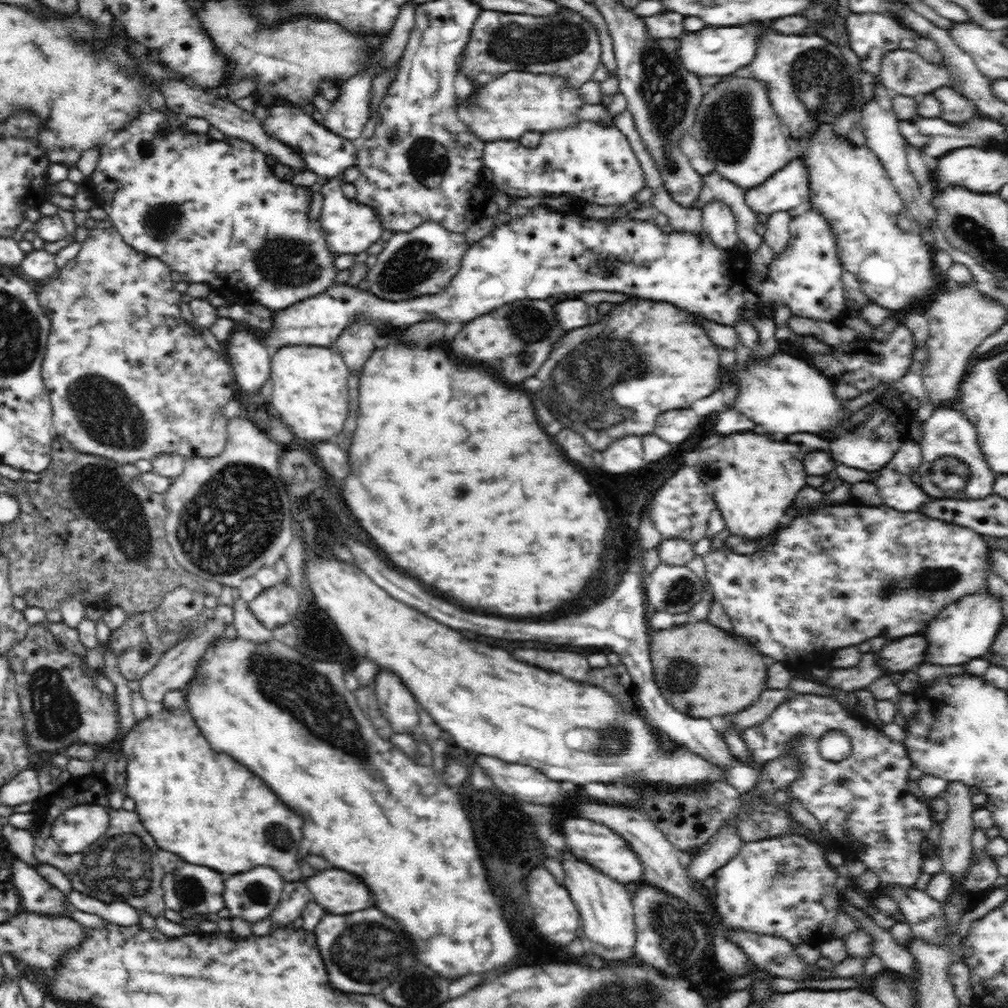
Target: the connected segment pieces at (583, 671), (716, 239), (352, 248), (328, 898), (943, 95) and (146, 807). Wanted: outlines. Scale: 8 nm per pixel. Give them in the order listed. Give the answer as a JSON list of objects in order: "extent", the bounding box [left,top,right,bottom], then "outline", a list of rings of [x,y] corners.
[{"extent":[514,648,588,682],"outline":[[[532,648],[514,650],[514,658],[522,658],[522,662],[530,662],[532,666],[546,666],[546,670],[558,670],[558,674],[566,674],[566,678],[574,678],[576,682],[584,682],[588,676],[588,660],[574,652],[546,652]]]},{"extent":[702,200,738,248],"outline":[[[719,200],[708,202],[702,211],[702,230],[710,240],[721,248],[735,248],[738,245],[737,222],[730,207]]]},{"extent":[318,173,382,255],"outline":[[[343,173],[334,178],[328,179],[326,184],[322,185],[323,206],[318,218],[319,226],[324,230],[324,240],[326,249],[337,255],[356,255],[364,252],[380,240],[382,236],[382,221],[376,215],[374,207],[364,205],[354,199],[348,199],[342,190]]]},{"extent":[306,870,374,914],"outline":[[[344,870],[317,871],[306,880],[306,884],[314,896],[314,902],[330,914],[350,914],[354,910],[374,906],[368,888],[354,874]]]},{"extent":[932,86,977,124],"outline":[[[942,86],[936,88],[932,94],[940,101],[942,112],[939,118],[952,124],[964,124],[968,122],[977,109],[970,102],[970,99],[956,91],[952,86]]]},{"extent":[120,708,302,880],"outline":[[[163,708],[160,712],[150,714],[146,718],[139,720],[138,724],[135,724],[131,730],[124,732],[120,743],[122,749],[120,754],[124,754],[126,760],[128,760],[128,766],[126,766],[126,772],[128,772],[128,776],[126,776],[128,778],[128,782],[126,782],[128,796],[136,802],[136,812],[140,816],[140,822],[154,836],[156,844],[162,850],[178,854],[184,862],[198,864],[198,866],[208,866],[212,870],[226,872],[226,874],[246,872],[246,870],[252,870],[254,866],[270,866],[284,880],[300,880],[302,878],[302,872],[300,872],[300,866],[298,866],[298,848],[300,848],[300,842],[302,842],[302,818],[296,816],[294,812],[290,812],[280,802],[280,798],[276,798],[276,794],[258,776],[254,776],[246,766],[238,766],[238,762],[234,762],[232,758],[226,758],[226,756],[216,758],[214,752],[210,750],[208,742],[200,740],[200,730],[198,730],[198,726],[194,726],[194,717],[190,717],[190,714],[186,713],[186,711],[172,714],[172,711]]]}]

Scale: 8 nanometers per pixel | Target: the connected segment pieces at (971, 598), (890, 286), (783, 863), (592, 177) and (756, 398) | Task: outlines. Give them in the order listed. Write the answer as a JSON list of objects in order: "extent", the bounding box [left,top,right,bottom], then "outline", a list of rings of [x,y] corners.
[{"extent":[923,589,1004,666],"outline":[[[989,589],[963,595],[958,602],[945,606],[936,618],[926,625],[924,636],[928,646],[923,663],[934,666],[956,666],[970,662],[973,658],[986,657],[1004,620],[1001,599]]]},{"extent":[797,124,936,312],"outline":[[[820,124],[814,132],[797,140],[802,147],[799,158],[805,159],[809,169],[809,202],[812,210],[817,210],[837,237],[837,254],[841,256],[842,266],[857,277],[862,284],[862,292],[872,302],[892,311],[906,312],[906,308],[916,308],[918,302],[932,296],[936,288],[936,271],[934,271],[934,249],[931,241],[912,221],[906,221],[905,201],[892,184],[881,160],[868,147],[854,147],[850,140],[834,133],[832,125]]]},{"extent":[715,834,838,947],"outline":[[[781,834],[770,838],[755,839],[754,842],[746,842],[736,853],[730,862],[715,870],[716,899],[715,912],[721,918],[721,924],[725,928],[743,928],[756,934],[771,934],[789,940],[795,947],[798,944],[810,944],[817,946],[831,938],[832,925],[835,923],[838,910],[838,894],[834,882],[838,874],[830,868],[830,864],[824,858],[824,848],[820,844],[808,842],[806,835]]]},{"extent":[483,121,646,206],"outline":[[[582,121],[566,130],[543,134],[536,148],[526,148],[519,141],[492,141],[483,148],[484,166],[493,172],[493,184],[512,198],[525,196],[562,196],[563,194],[600,206],[626,206],[634,196],[646,188],[642,166],[632,151],[626,136],[615,126]]]},{"extent":[726,354,848,436],"outline":[[[774,354],[762,362],[734,362],[726,366],[726,378],[738,382],[738,396],[728,408],[736,408],[770,432],[796,434],[812,432],[822,436],[824,430],[836,432],[836,426],[848,416],[842,410],[842,402],[834,396],[832,382],[816,368],[788,354]]]}]

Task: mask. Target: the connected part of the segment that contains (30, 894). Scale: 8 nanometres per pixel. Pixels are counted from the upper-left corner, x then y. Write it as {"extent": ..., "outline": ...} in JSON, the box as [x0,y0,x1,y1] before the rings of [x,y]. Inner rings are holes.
{"extent":[12,858,69,918],"outline":[[[15,858],[12,863],[12,882],[18,888],[26,911],[42,915],[69,918],[67,895],[39,876],[34,867]]]}

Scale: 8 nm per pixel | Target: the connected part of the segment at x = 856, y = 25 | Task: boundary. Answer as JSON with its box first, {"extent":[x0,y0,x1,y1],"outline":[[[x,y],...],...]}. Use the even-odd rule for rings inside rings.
{"extent":[845,14,901,78],"outline":[[[854,14],[845,18],[846,32],[852,49],[860,59],[863,71],[878,78],[880,65],[887,52],[900,44],[901,23],[882,14]]]}

